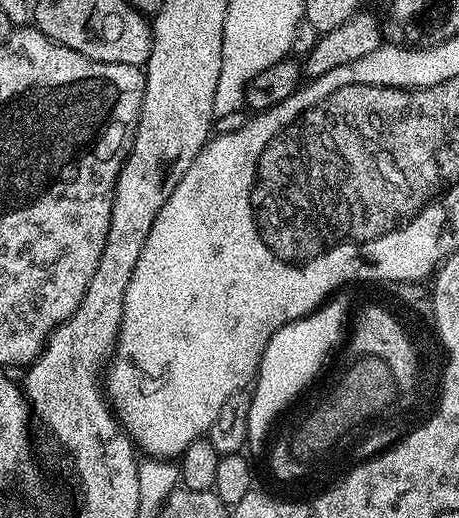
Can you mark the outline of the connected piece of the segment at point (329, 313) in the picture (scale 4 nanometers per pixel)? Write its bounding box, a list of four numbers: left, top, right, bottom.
[246,290,354,454]

